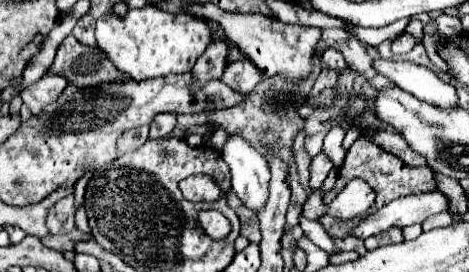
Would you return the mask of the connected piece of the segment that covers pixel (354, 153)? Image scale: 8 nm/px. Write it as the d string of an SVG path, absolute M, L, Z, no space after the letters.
M357 138L357 140L351 144L349 154L347 154L347 158L345 158L345 164L343 164L343 166L339 168L339 172L337 172L335 186L333 186L333 190L329 190L329 192L323 196L323 202L329 204L329 202L333 200L333 196L337 196L348 181L353 180L353 178L365 180L365 182L373 188L373 192L377 194L375 204L371 206L369 214L376 212L379 208L383 207L383 204L389 204L389 202L395 200L395 198L437 190L437 184L435 184L435 178L433 178L431 168L427 168L427 166L421 166L421 168L407 166L407 164L403 164L397 156L391 156L389 152L383 152L381 148L375 148L375 144L369 144L367 138Z

